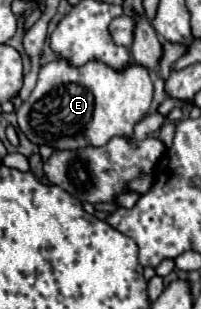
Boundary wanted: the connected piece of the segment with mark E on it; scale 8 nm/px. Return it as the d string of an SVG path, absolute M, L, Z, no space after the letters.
M55 59L41 67L35 89L29 99L17 109L17 123L21 133L37 145L51 145L53 149L79 149L85 145L105 145L115 135L131 135L133 125L143 119L153 101L153 79L147 67L129 63L121 71L101 61L87 61L81 67L71 65L67 59Z

